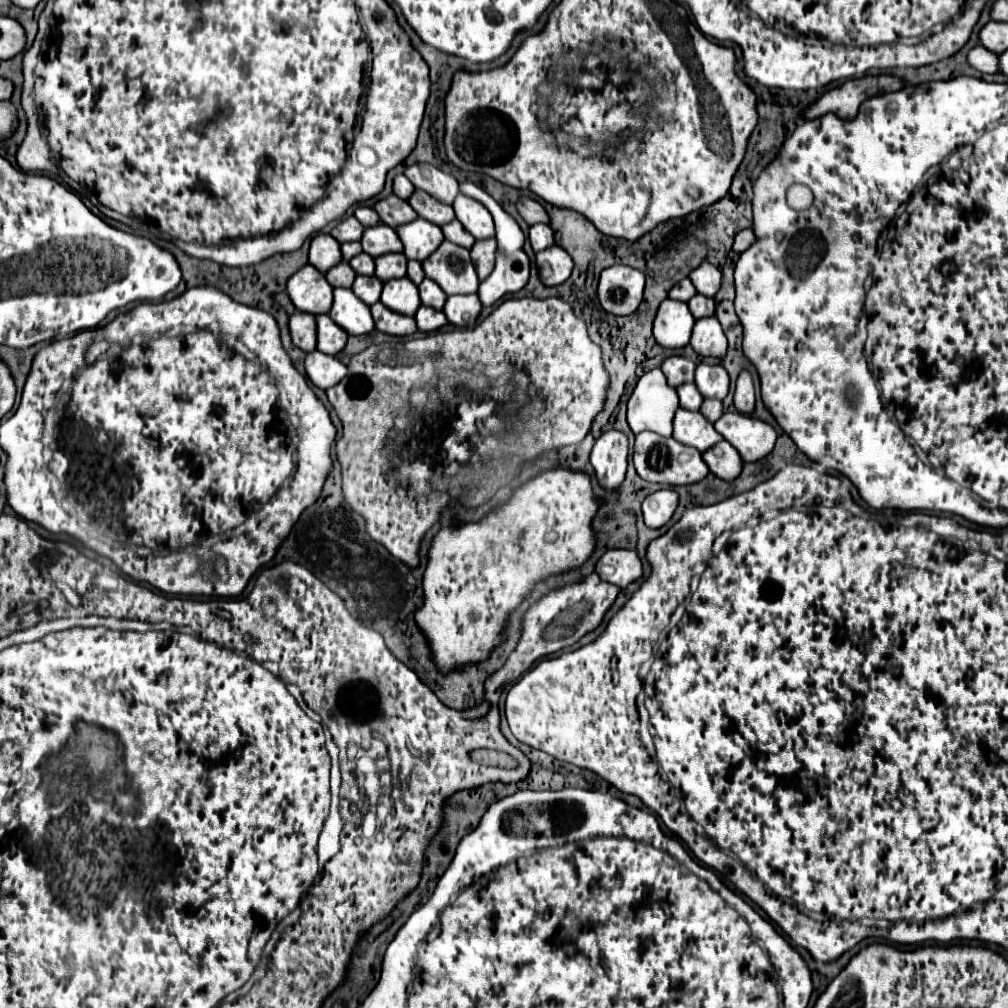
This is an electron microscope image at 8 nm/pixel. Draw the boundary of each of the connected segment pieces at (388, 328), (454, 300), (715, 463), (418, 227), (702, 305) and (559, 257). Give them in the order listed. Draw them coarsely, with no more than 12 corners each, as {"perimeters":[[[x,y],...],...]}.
{"perimeters":[[[371,305],[375,329],[405,337],[417,331],[413,317]],[[477,293],[449,295],[443,313],[449,323],[465,327],[481,313]],[[727,441],[703,453],[717,477],[731,481],[741,473],[743,459]],[[415,219],[399,225],[407,259],[423,261],[443,241],[441,227]],[[705,295],[687,301],[695,319],[715,315],[715,301]],[[559,245],[537,251],[547,287],[569,279],[573,259]]]}

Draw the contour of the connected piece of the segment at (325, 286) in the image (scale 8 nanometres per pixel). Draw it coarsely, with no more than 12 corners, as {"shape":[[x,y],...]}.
{"shape":[[313,265],[287,281],[293,305],[311,315],[329,313],[333,287]]}

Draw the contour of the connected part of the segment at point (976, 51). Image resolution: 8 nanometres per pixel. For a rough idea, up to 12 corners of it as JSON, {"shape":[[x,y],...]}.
{"shape":[[983,45],[967,53],[967,63],[981,73],[997,73],[997,53]]}

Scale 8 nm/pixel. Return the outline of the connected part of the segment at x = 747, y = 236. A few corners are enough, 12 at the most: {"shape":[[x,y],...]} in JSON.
{"shape":[[751,227],[735,235],[733,251],[743,253],[757,241]]}

